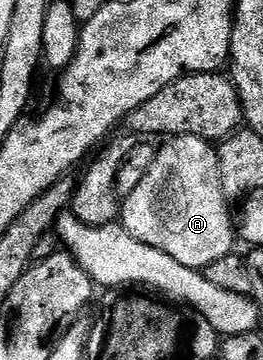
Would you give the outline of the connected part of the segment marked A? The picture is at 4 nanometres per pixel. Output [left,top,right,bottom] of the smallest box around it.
[122,135,234,269]

